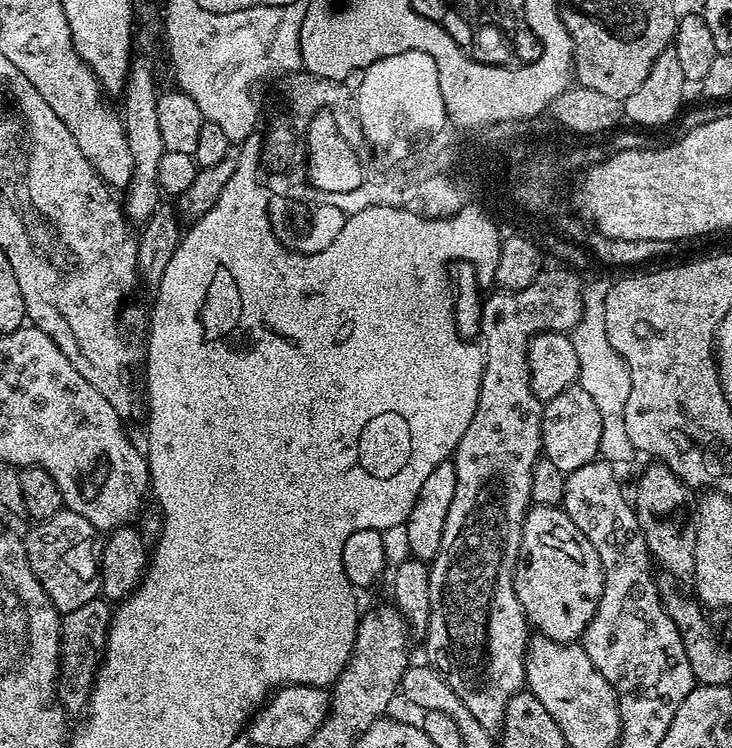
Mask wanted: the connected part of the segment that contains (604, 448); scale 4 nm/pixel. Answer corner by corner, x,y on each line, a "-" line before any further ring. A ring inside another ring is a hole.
604,280
583,285
582,318
572,327
571,335
574,350
578,353
579,386
586,390
586,394
590,394
590,402
598,405
598,414
602,418
600,456
613,466
621,466
620,464
628,464
632,459
637,459
638,453
626,435
626,398
630,398
630,370
622,354
614,350
606,335
606,294
609,287
609,281

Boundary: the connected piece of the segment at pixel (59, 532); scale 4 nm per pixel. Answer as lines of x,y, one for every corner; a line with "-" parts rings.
65,507
49,520
33,523
32,526
22,536
26,558
30,562
34,578
38,578
42,590
46,592
57,612
63,614
78,610
78,606
86,606
86,602
97,599
101,590
96,527
86,522
82,514
74,514

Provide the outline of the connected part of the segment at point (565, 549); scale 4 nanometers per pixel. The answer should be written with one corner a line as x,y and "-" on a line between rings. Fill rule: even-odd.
542,504
529,507
514,570
514,594
529,625
539,635
563,644
579,641
590,618
594,618
603,589
598,552
586,534
570,521
563,507

